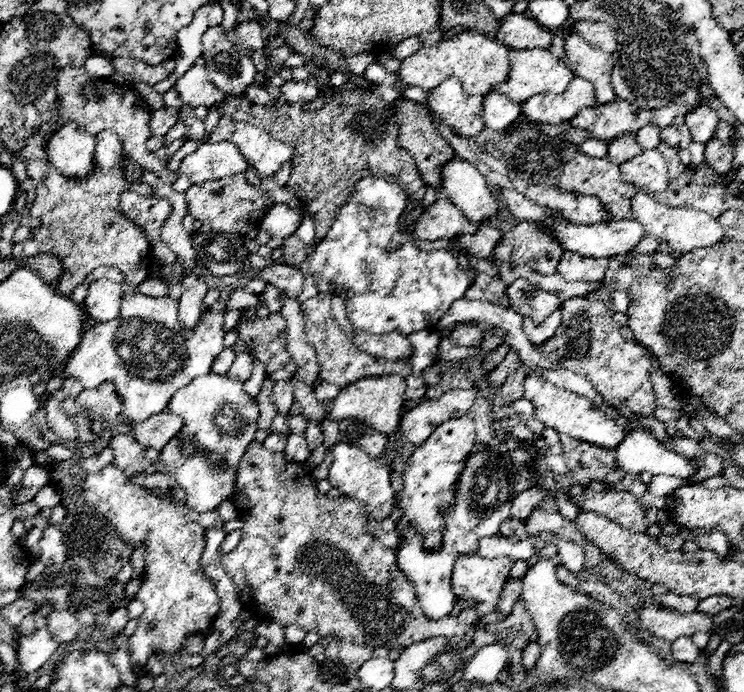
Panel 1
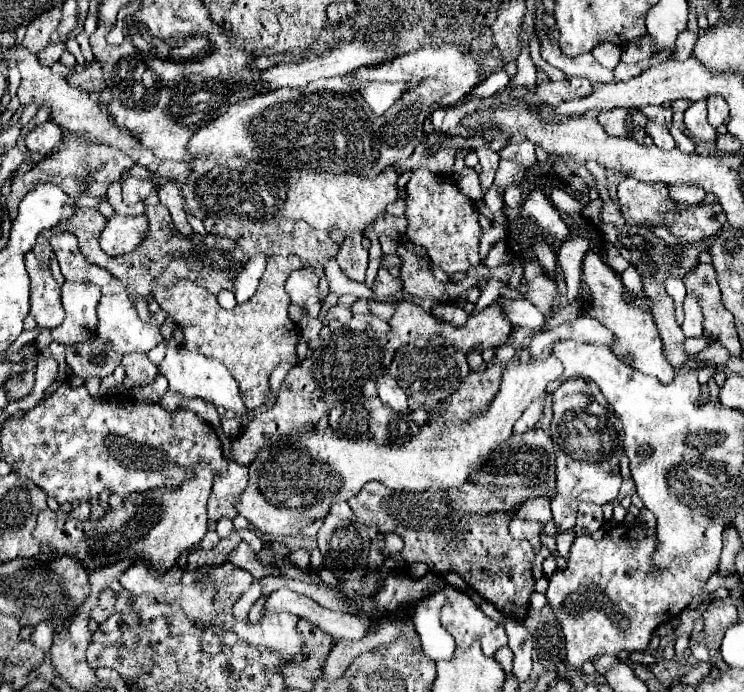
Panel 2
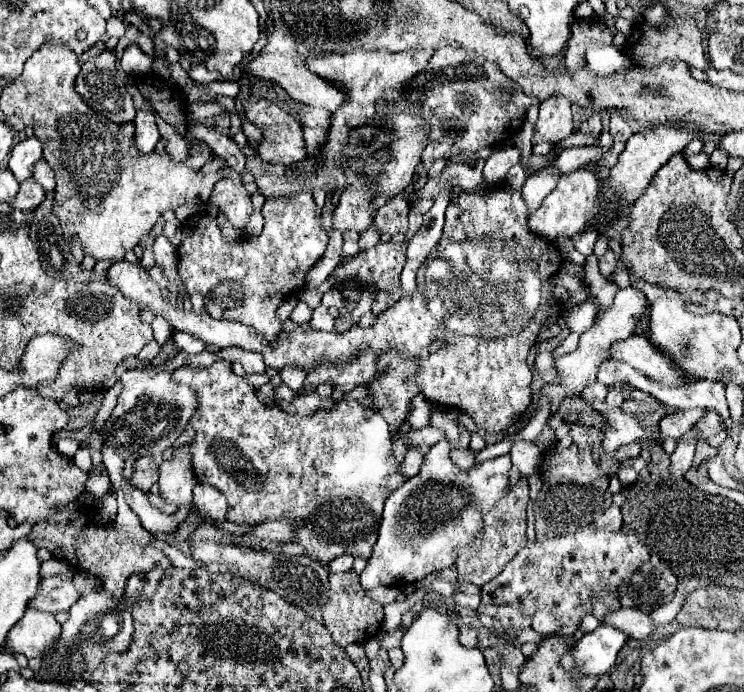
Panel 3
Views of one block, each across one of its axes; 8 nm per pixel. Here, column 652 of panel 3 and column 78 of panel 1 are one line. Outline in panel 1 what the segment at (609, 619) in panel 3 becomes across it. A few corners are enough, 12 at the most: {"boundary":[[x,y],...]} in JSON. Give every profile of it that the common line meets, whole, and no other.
{"boundary":[[52,610],[46,628],[56,642],[76,638],[80,624],[72,612]]}

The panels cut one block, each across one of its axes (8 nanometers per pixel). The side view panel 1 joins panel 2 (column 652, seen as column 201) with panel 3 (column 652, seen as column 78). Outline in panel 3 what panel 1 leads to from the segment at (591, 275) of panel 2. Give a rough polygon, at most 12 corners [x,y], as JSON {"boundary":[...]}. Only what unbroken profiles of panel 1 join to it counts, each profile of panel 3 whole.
{"boundary":[[644,334],[610,346],[610,358],[630,364],[662,386],[686,384]]}

